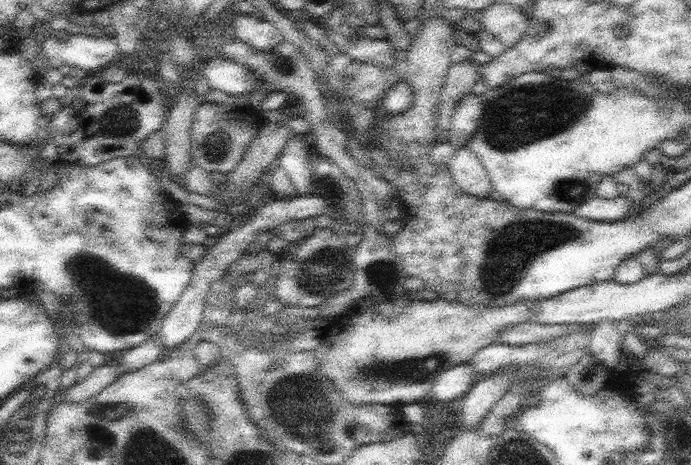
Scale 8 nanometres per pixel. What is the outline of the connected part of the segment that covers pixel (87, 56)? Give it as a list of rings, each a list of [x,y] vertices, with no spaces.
[[[70,34],[66,40],[45,36],[41,42],[42,53],[50,63],[68,64],[82,68],[89,74],[102,72],[119,54],[119,42],[113,37],[97,37],[85,34]]]

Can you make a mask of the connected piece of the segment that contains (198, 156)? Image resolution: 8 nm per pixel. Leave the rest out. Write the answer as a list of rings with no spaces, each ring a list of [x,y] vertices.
[[[214,102],[200,104],[191,131],[191,153],[195,168],[202,168],[207,173],[217,171],[228,175],[233,172],[244,159],[251,141],[257,137],[263,120],[253,108],[230,112]]]

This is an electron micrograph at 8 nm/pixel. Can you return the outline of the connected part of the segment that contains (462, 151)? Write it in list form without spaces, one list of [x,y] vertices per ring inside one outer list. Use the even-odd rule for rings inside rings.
[[[460,148],[448,163],[453,180],[464,193],[476,197],[488,197],[493,191],[491,179],[482,165],[480,156],[470,148]]]

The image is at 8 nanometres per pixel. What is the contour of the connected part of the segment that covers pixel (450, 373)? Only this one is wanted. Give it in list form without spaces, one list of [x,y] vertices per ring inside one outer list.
[[[469,362],[449,368],[446,372],[438,375],[438,379],[434,382],[431,398],[450,402],[450,400],[465,396],[473,388],[472,382],[474,380],[472,380],[472,376],[474,374],[476,372]]]

